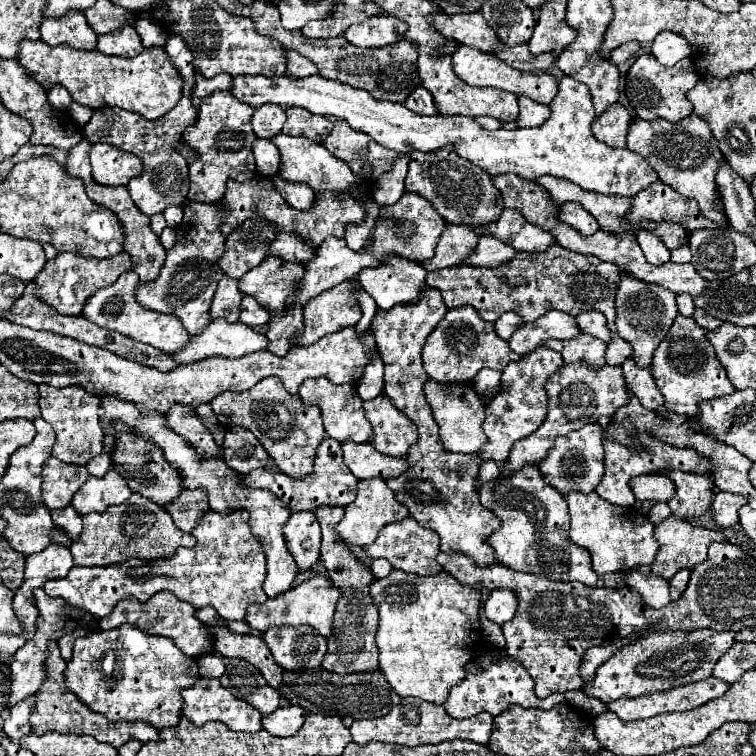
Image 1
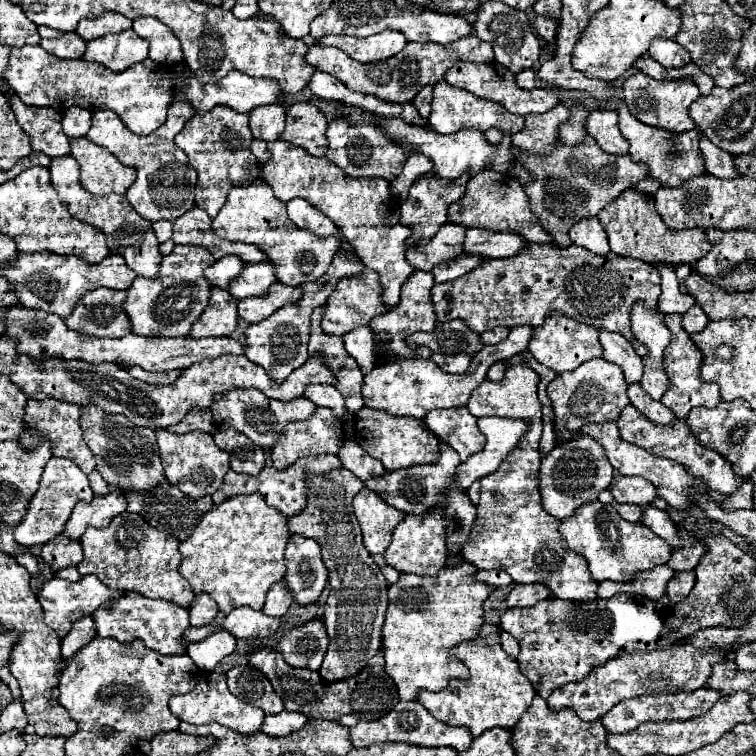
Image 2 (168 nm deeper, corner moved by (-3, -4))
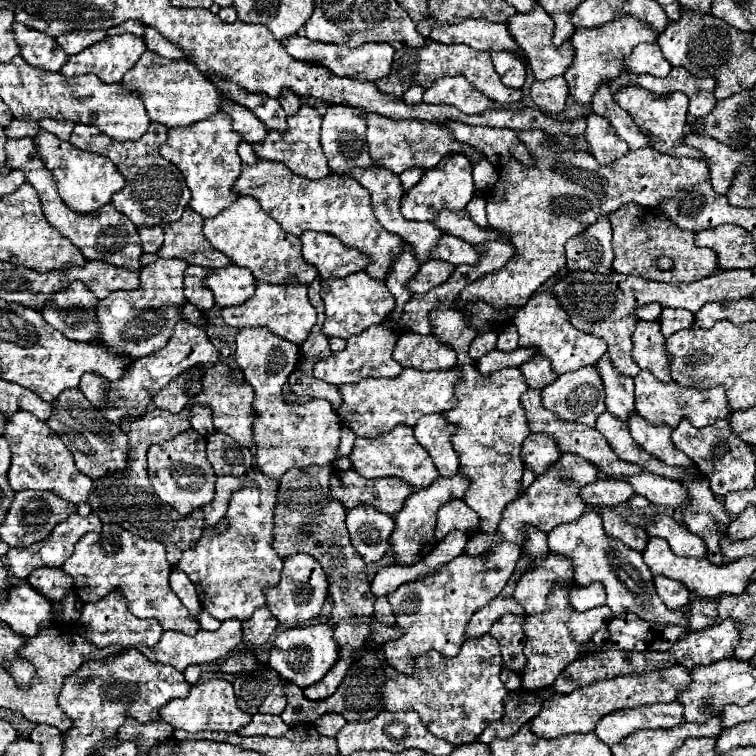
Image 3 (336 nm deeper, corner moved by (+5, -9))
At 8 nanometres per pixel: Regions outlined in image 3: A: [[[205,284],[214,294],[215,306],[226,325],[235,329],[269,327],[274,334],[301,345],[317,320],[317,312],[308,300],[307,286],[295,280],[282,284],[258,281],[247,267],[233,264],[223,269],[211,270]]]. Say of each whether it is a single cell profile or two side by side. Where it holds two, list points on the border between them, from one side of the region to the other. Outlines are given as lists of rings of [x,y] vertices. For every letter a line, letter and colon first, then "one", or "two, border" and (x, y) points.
A: two, border (257, 280), (255, 282), (255, 291), (245, 302), (222, 306), (219, 310)

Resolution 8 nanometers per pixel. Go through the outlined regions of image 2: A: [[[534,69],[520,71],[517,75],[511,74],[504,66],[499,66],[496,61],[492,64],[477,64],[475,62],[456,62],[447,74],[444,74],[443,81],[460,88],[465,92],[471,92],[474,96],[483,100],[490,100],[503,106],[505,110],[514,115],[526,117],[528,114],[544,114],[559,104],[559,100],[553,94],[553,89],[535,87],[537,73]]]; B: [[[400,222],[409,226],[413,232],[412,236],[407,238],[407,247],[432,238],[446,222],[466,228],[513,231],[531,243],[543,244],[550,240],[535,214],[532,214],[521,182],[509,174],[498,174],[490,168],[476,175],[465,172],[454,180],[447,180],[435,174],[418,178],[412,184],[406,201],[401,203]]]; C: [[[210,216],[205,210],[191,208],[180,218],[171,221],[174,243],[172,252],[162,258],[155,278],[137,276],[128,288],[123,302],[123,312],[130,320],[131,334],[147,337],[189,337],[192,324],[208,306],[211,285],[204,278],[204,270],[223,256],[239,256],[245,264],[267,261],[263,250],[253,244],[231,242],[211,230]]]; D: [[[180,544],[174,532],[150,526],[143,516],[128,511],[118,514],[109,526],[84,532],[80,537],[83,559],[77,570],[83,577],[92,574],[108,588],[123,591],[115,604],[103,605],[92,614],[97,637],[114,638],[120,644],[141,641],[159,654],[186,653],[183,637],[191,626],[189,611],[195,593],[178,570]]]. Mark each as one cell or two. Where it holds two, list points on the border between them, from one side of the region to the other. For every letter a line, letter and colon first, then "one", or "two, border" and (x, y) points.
A: two, border (515, 75), (515, 83), (521, 89), (530, 90), (534, 87)
B: two, border (473, 175), (468, 180), (462, 196), (447, 208), (446, 218), (449, 221)
C: two, border (174, 245), (202, 245), (214, 261)
D: two, border (123, 591), (137, 591), (146, 597), (171, 601), (188, 611)

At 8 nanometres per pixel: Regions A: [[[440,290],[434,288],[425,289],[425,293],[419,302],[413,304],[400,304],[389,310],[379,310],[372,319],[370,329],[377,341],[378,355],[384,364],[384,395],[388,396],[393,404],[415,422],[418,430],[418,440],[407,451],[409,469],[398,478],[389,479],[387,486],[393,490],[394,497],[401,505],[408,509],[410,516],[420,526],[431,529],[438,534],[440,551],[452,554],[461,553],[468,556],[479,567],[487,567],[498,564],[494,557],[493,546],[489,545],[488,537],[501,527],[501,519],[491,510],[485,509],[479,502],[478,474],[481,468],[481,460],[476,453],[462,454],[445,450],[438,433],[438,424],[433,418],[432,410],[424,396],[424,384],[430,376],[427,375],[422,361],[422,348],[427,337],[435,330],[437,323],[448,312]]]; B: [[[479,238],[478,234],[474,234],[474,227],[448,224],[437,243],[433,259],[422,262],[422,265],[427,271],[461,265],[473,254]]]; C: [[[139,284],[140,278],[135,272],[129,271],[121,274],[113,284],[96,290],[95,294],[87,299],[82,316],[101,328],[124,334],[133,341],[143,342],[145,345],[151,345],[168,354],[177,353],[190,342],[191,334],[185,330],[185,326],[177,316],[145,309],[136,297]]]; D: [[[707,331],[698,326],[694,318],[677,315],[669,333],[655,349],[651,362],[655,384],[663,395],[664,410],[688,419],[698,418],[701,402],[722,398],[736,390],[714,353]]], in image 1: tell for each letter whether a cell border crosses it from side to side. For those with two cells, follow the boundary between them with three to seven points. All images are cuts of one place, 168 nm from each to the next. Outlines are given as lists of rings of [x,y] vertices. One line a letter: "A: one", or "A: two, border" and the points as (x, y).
A: one
B: one
C: one
D: one

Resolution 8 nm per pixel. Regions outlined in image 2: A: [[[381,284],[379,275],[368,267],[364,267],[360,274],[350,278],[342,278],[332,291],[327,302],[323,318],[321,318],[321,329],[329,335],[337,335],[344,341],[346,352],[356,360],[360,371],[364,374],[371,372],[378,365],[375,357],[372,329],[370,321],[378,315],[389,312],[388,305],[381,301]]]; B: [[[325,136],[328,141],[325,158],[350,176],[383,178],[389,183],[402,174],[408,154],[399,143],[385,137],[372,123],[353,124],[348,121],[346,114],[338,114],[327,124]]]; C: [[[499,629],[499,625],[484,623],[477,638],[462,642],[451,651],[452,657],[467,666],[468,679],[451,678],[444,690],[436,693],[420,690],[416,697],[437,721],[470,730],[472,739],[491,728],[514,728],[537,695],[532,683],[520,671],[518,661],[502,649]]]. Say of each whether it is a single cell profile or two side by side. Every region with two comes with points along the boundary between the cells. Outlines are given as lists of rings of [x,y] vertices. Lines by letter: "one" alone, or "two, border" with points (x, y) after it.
A: two, border (368, 326), (359, 325), (340, 336)
B: one
C: one

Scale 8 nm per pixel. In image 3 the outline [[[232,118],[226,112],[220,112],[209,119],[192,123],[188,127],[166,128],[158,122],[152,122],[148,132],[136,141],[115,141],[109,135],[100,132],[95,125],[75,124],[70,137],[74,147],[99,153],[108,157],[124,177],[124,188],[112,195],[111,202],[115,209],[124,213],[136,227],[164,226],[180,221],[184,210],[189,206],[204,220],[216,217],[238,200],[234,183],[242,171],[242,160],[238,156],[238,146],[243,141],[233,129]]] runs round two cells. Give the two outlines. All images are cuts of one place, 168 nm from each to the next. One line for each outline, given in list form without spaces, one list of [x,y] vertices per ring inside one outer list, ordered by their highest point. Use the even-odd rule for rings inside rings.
[[[220,112],[188,127],[169,128],[167,141],[159,150],[160,155],[174,163],[184,176],[191,192],[189,207],[204,220],[216,217],[238,200],[234,183],[242,171],[237,150],[243,140],[233,129],[232,122],[226,112]]]
[[[152,122],[148,132],[136,141],[115,141],[109,135],[100,132],[95,125],[75,124],[70,137],[74,147],[99,153],[108,157],[124,177],[124,188],[112,195],[115,209],[124,213],[136,227],[164,226],[180,221],[184,210],[189,206],[191,192],[178,167],[160,155],[160,147],[166,143],[169,128],[158,122]]]

